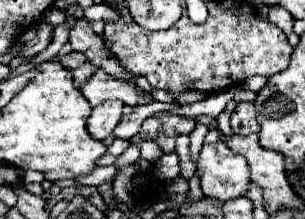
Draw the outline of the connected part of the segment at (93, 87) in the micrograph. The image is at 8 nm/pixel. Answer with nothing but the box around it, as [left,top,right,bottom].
[80,69,154,107]

